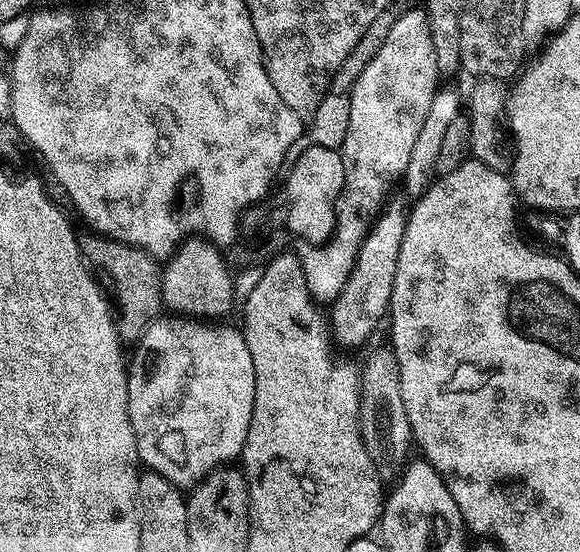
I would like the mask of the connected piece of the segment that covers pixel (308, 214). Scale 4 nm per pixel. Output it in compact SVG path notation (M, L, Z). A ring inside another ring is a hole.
M310 146L289 168L284 187L286 199L285 228L295 238L300 237L312 247L326 243L335 227L335 204L343 189L344 165L342 154L337 149Z

